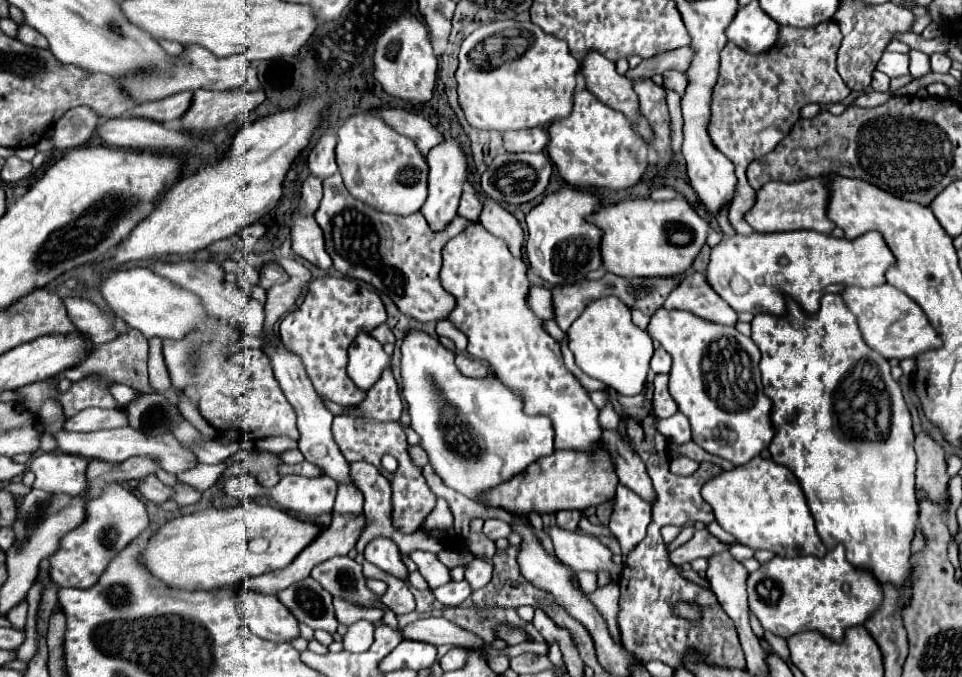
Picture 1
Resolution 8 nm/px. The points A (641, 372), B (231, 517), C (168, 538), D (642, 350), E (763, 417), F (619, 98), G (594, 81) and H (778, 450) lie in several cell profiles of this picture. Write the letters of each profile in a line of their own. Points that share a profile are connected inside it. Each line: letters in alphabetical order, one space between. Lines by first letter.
A D
B C
E
F G
H

